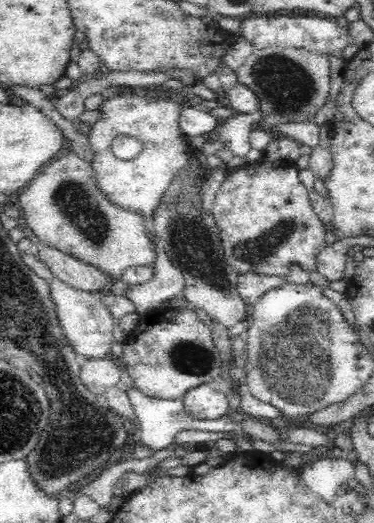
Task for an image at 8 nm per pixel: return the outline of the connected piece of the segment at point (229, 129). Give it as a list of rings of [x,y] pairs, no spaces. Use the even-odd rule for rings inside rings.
[[[236,114],[233,115],[226,120],[223,120],[222,124],[220,126],[216,126],[215,129],[211,130],[211,132],[207,132],[206,134],[203,134],[203,137],[205,138],[205,143],[220,143],[222,144],[222,148],[225,148],[227,150],[231,150],[231,152],[235,156],[245,156],[247,154],[247,151],[250,149],[249,144],[249,135],[251,134],[251,131],[253,130],[252,125],[257,122],[257,116],[256,114]]]

